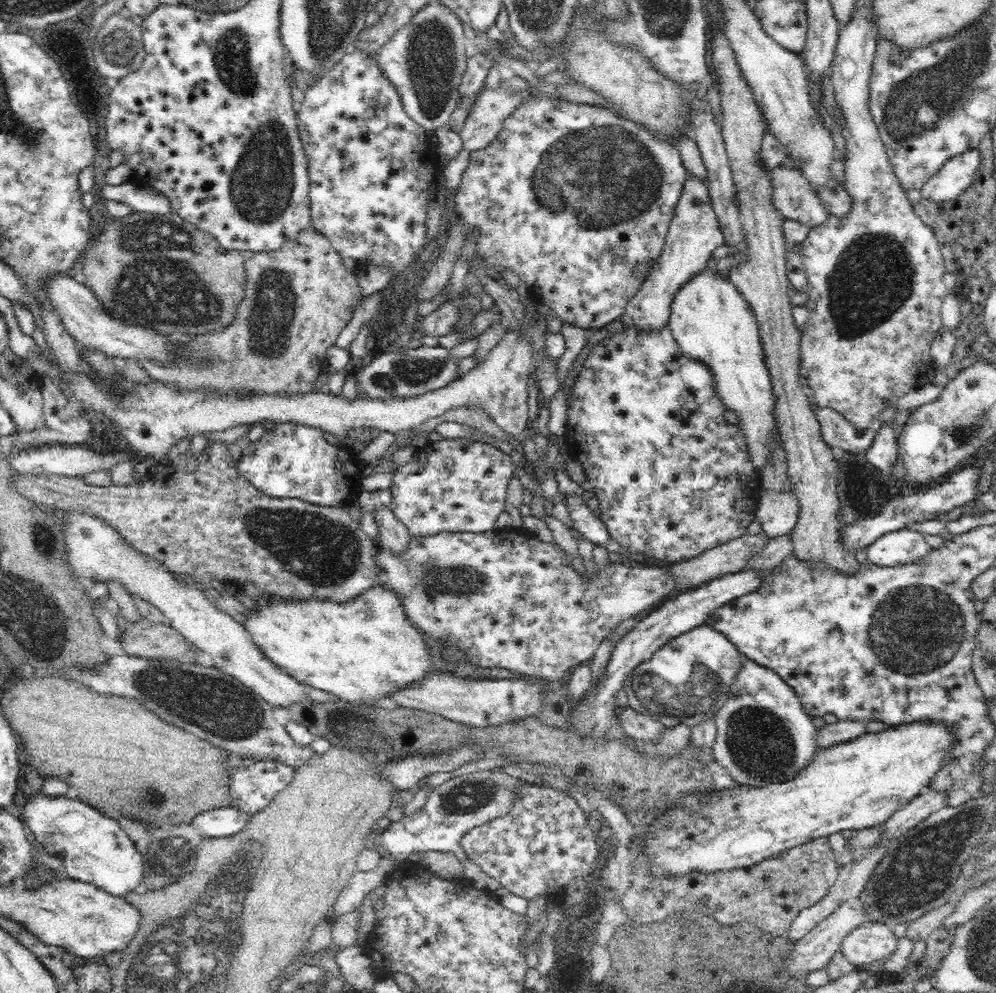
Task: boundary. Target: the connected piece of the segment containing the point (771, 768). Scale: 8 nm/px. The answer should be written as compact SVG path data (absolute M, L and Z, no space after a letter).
M746 656L733 676L732 684L724 693L724 704L720 705L714 717L718 727L718 734L713 744L716 762L730 770L734 780L742 784L763 785L792 776L802 764L806 764L808 758L812 758L814 750L818 752L820 749L813 743L817 728L812 724L811 718L801 710L792 689L772 668L762 666Z

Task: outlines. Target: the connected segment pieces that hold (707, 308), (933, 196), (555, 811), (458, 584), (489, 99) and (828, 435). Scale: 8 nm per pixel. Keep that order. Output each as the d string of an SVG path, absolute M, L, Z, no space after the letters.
M702 272L679 290L672 304L670 324L678 350L705 364L712 373L712 390L727 410L736 414L736 427L743 436L748 460L759 470L774 454L780 424L776 415L776 389L768 369L758 319L730 281Z
M972 148L957 155L924 185L921 190L923 199L928 203L940 205L960 199L960 196L975 182L980 166L979 148Z
M532 786L528 791L522 790L522 793L522 802L518 802L518 806L514 806L506 818L498 818L472 829L464 836L462 847L478 861L484 872L500 881L502 892L512 892L527 900L534 895L556 898L556 895L561 896L566 884L575 876L581 874L589 878L588 872L592 872L593 865L598 861L597 832L590 828L586 812L567 792Z
M504 527L499 530L489 530L486 532L444 532L436 536L412 537L410 540L410 548L408 554L402 560L396 560L386 551L379 548L375 557L378 581L386 584L391 589L396 590L397 594L402 594L404 598L403 606L407 612L408 618L424 631L426 635L431 636L435 641L440 636L452 636L453 640L460 641L461 645L472 653L476 663L484 668L507 668L512 672L520 672L522 675L534 675L538 679L545 680L563 680L567 679L568 672L582 662L587 662L594 657L594 654L601 648L601 645L608 640L607 636L622 621L636 616L636 614L644 614L642 610L646 610L648 606L656 606L654 602L658 598L663 598L667 588L671 585L668 575L663 572L662 566L655 563L644 562L644 567L630 567L629 560L625 558L621 564L612 563L611 561L605 566L601 566L601 572L595 579L584 580L579 574L568 564L565 564L566 554L554 544L548 544L540 541L536 535L525 528Z
M500 85L494 90L485 88L475 101L464 131L460 134L463 149L472 152L491 144L500 132L501 122L511 113L524 94L525 91L514 93Z
M818 408L816 414L824 440L833 448L839 447L841 451L865 454L882 430L878 419L866 429L858 429L854 424L846 421L840 413L830 408Z

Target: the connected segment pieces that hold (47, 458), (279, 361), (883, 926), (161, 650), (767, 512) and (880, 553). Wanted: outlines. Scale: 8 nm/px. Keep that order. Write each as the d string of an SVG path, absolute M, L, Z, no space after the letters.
M59 445L59 446L44 446L44 448L38 448L38 450L32 450L32 452L26 452L25 450L20 456L14 456L10 458L10 462L14 468L24 472L52 472L66 475L78 475L82 477L83 474L98 470L108 470L118 459L122 457L120 454L114 456L98 456L86 448L81 448L75 445Z
M312 224L301 228L275 251L256 251L246 257L248 287L243 303L238 308L238 318L226 330L192 338L187 345L187 355L173 368L160 368L155 364L140 364L148 378L166 383L178 383L184 387L206 385L220 391L241 393L295 393L314 392L320 380L320 366L329 346L336 344L344 328L348 327L353 314L360 306L362 282L357 269L348 270L339 248Z
M870 918L840 940L839 952L857 969L882 962L897 949L899 939L892 929L893 925Z
M149 618L120 620L117 641L129 656L140 658L192 658L184 637L172 626L151 622Z
M762 490L762 500L755 520L762 527L766 539L789 536L800 518L800 507L792 492Z
M910 530L894 531L868 546L868 558L880 566L894 566L924 557L930 547L924 537Z

